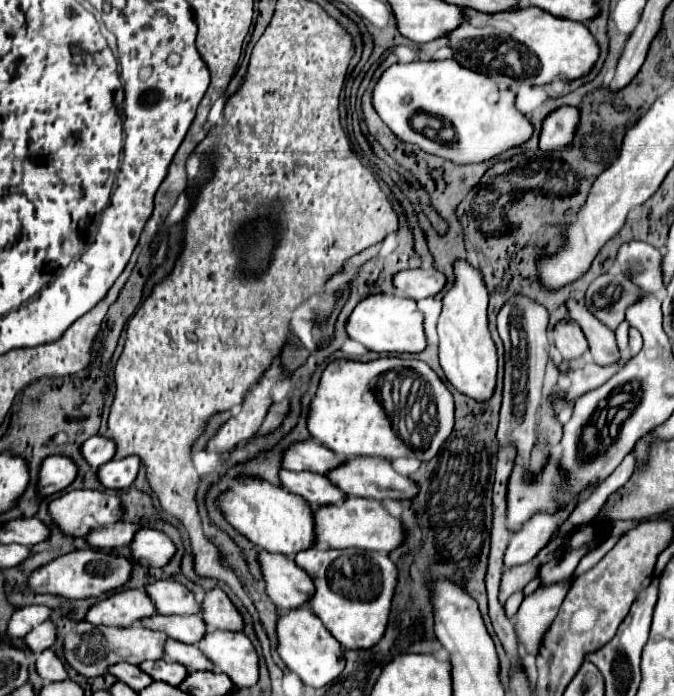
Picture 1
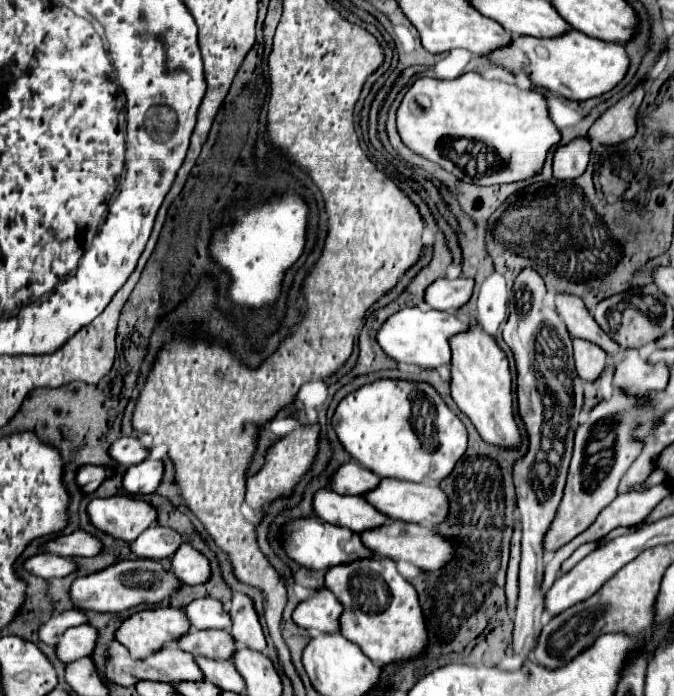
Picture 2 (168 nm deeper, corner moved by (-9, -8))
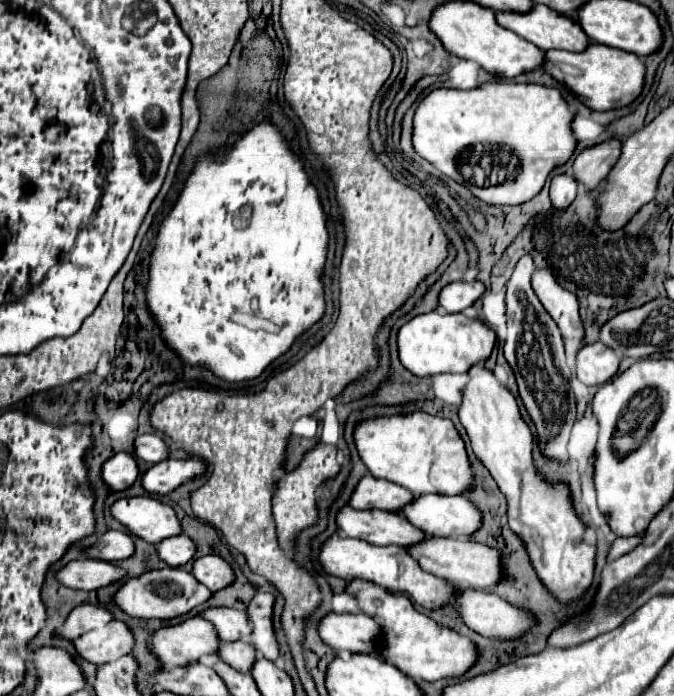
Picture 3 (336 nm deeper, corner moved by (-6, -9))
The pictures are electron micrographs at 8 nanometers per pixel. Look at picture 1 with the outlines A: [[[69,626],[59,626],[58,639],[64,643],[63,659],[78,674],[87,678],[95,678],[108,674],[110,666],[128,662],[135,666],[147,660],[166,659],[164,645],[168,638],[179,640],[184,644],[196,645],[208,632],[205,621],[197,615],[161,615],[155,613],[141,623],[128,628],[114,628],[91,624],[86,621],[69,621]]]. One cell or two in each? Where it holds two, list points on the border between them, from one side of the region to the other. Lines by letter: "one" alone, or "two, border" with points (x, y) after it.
A: two, border (139, 623), (149, 629), (162, 631), (168, 637)

